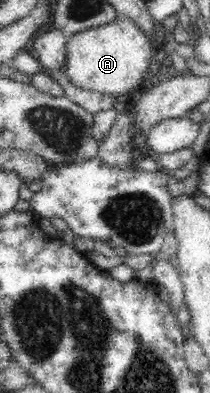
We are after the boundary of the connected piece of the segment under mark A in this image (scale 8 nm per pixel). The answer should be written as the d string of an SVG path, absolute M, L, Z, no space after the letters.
M117 17L105 25L99 25L79 31L68 38L66 43L65 75L77 88L96 91L117 98L139 89L158 61L156 56L158 46L153 44L136 23L128 17Z

